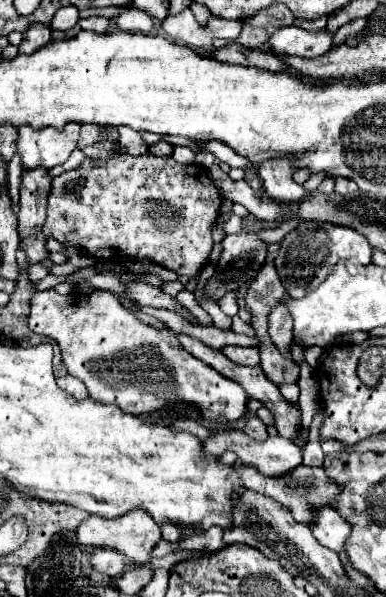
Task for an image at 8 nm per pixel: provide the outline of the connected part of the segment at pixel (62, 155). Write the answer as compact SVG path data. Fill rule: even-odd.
M76 122L64 126L62 130L52 128L52 126L44 128L44 130L32 130L30 126L20 126L20 130L18 130L18 152L22 156L22 166L24 168L36 168L36 166L54 168L56 164L64 164L68 160L68 156L72 154L72 150L76 148L78 134L80 134L80 124L76 124Z

